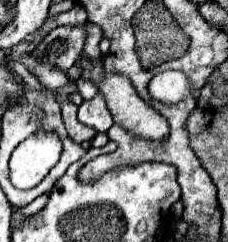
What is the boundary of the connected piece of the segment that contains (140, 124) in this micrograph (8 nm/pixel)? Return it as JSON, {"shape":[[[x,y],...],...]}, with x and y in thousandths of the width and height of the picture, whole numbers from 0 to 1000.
{"shape":[[[373,231],[373,256],[364,256],[364,289],[390,289],[408,339],[434,364],[434,388],[452,388],[452,405],[469,413],[469,438],[478,438],[478,455],[496,471],[496,496],[522,504],[548,537],[566,537],[575,554],[592,554],[610,570],[662,570],[662,579],[706,579],[706,570],[732,562],[732,545],[741,545],[732,496],[715,479],[697,479],[645,421],[627,421],[592,388],[592,364],[575,355],[575,339],[557,322],[539,322],[539,314],[478,314],[452,339],[452,273],[443,264],[399,264],[382,231]]]}

